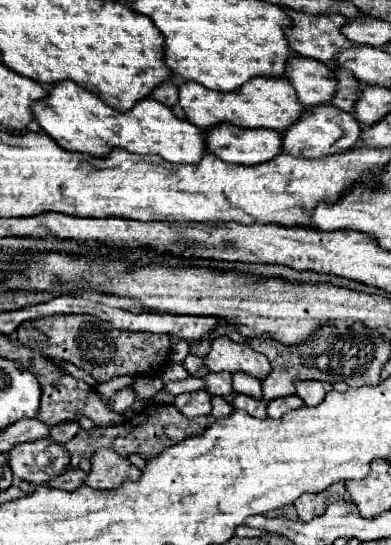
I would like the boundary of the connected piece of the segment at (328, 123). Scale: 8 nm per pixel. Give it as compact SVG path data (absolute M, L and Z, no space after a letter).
M316 104L312 106L312 110L306 110L290 128L286 128L282 136L282 152L304 158L346 152L356 144L358 134L360 134L360 122L352 114L338 110L332 104Z

